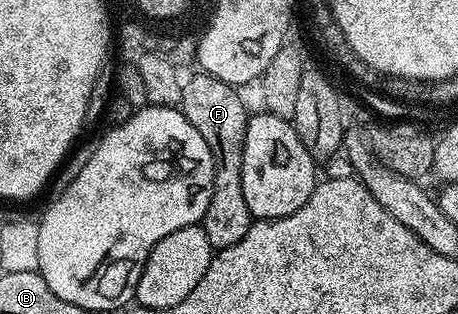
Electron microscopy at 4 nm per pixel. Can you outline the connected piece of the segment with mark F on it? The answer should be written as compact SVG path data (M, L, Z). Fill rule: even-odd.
M196 72L192 79L189 77L185 81L178 109L184 113L186 120L190 120L190 124L194 124L194 128L198 128L198 132L202 132L206 144L212 150L212 157L216 159L214 192L210 200L210 208L204 213L202 225L213 251L225 250L238 244L242 240L242 236L246 236L246 232L252 227L254 221L250 208L246 208L246 196L242 196L242 152L250 115L248 109L242 104L237 87L218 80L213 74L203 72Z

